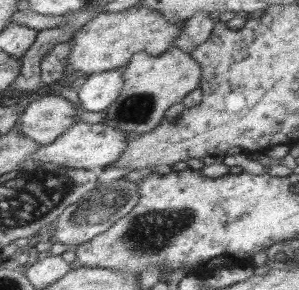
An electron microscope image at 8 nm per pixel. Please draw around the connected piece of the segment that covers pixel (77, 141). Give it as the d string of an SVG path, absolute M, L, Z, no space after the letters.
M79 121L73 127L62 133L53 143L41 145L40 148L32 153L32 158L40 163L52 163L56 166L68 168L90 170L93 167L109 167L111 163L117 161L119 156L125 151L128 139L125 132L103 125L100 123L83 123Z

